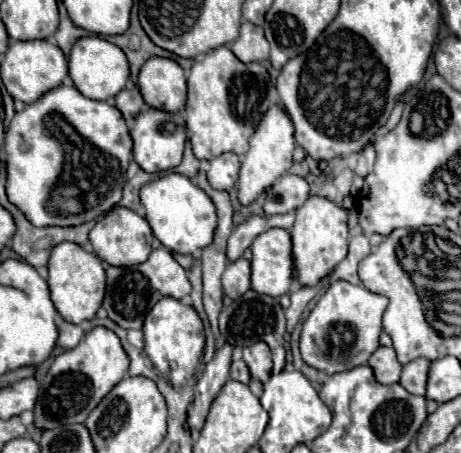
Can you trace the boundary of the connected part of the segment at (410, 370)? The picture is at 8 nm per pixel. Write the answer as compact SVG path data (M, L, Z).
M416 358L402 368L400 384L410 392L410 394L420 394L424 396L426 390L426 378L428 378L428 368L430 362L426 358Z

